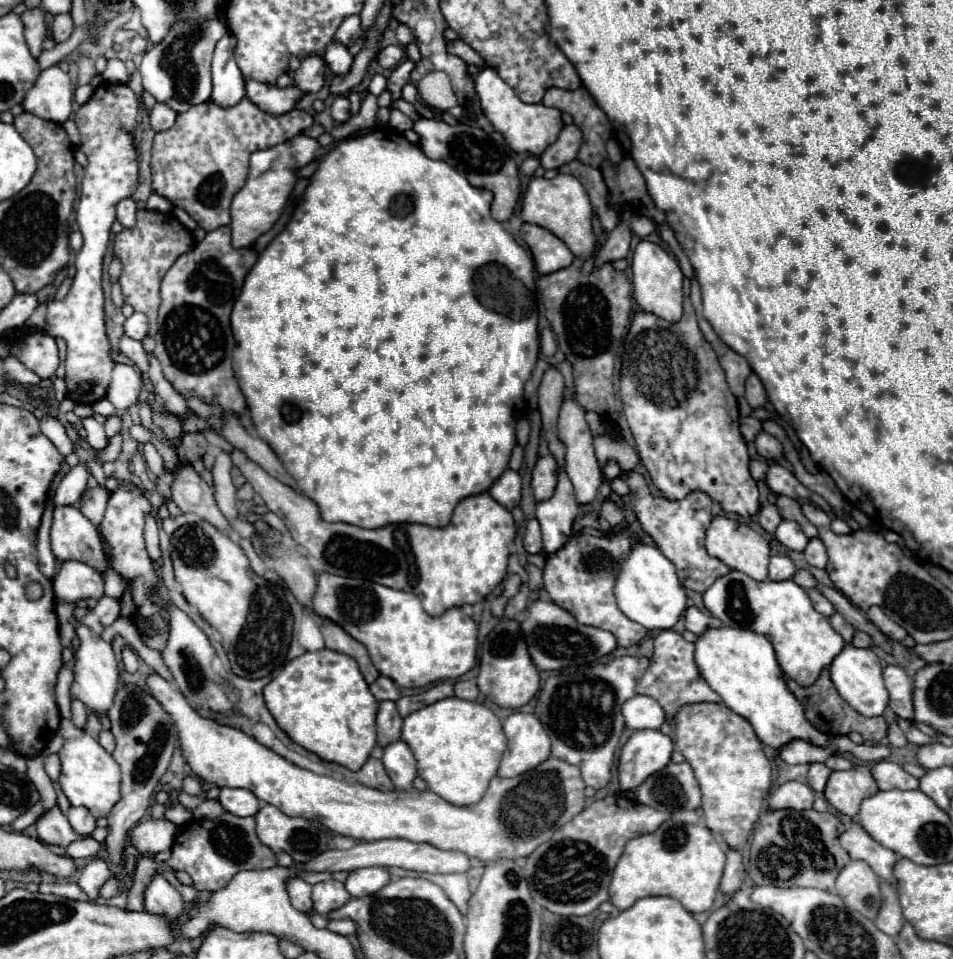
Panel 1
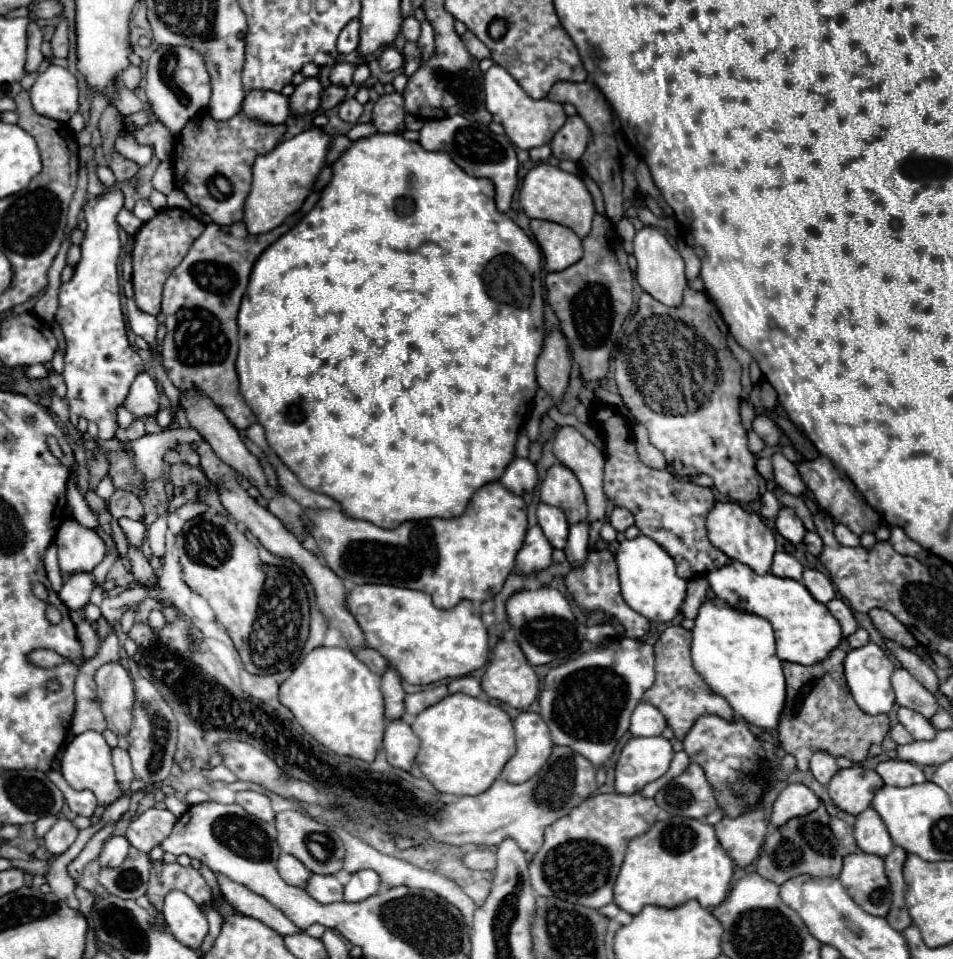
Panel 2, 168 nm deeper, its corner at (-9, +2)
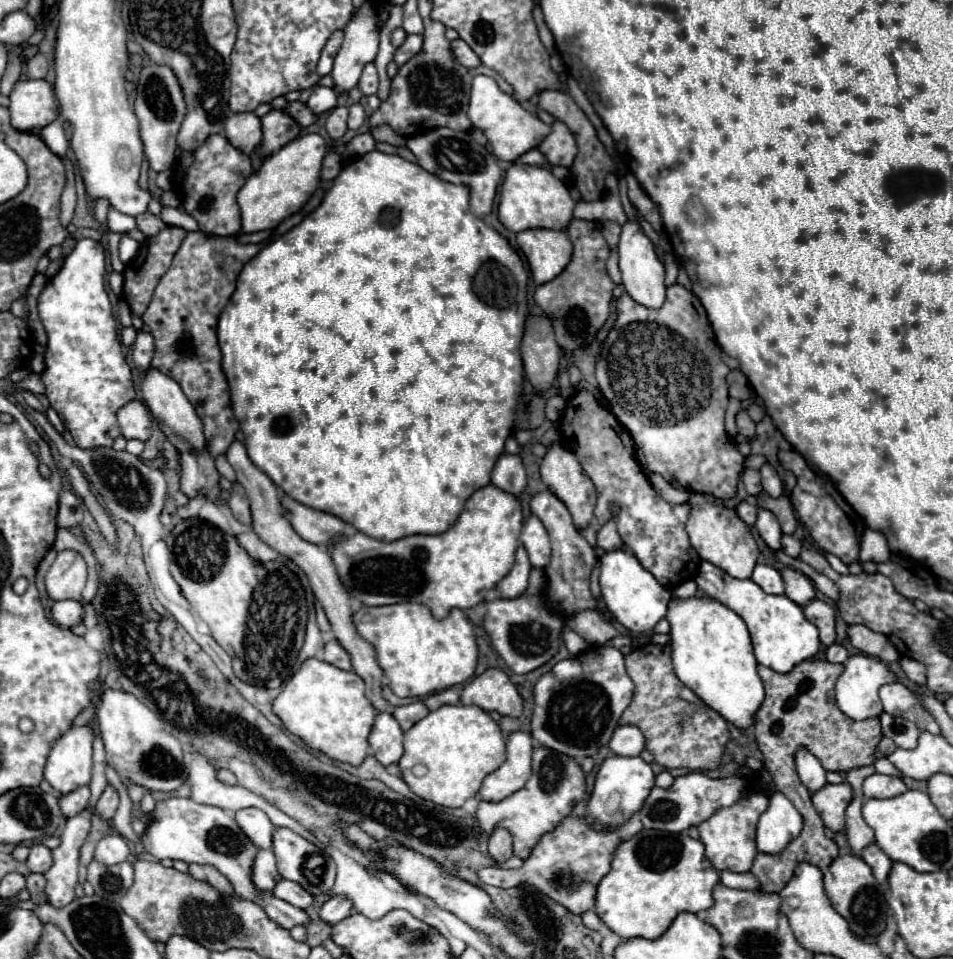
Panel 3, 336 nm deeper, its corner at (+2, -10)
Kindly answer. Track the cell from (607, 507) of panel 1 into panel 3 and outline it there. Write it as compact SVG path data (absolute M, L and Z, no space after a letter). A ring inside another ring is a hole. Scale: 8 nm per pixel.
M610 520L606 522L600 532L598 532L598 546L604 550L620 550L622 548L622 538L616 532L616 522Z

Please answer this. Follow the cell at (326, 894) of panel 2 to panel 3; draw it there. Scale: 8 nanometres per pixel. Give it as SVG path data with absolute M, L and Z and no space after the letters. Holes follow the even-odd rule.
M280 878L276 882L276 886L272 888L272 894L276 898L280 898L280 900L292 904L292 906L296 906L296 908L306 908L314 900L314 896L308 894L300 884L294 884L294 882L284 880L284 878Z

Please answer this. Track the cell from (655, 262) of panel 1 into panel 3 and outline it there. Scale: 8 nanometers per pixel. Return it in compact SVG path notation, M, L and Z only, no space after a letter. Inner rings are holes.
M626 220L620 234L618 244L618 258L620 258L620 272L622 284L626 292L646 308L660 308L666 300L666 286L664 286L664 264L656 256L656 248L652 240L642 232L636 220Z

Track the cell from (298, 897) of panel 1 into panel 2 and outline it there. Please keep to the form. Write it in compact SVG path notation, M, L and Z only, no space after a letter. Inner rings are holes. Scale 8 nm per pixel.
M289 854L279 856L279 874L287 884L297 886L301 890L305 890L305 884L309 882L309 876L311 876L311 872L295 856L289 856Z

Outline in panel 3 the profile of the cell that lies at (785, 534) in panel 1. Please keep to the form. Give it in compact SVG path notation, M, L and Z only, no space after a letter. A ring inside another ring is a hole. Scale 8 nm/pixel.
M758 510L756 516L756 530L762 536L762 540L772 548L772 550L780 550L780 538L782 538L782 530L780 524L776 520L776 516L772 512L766 510Z

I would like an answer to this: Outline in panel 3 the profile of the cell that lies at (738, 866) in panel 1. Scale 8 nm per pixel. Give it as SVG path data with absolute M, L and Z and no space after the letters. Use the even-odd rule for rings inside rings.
M750 778L750 788L742 792L742 800L738 804L732 804L730 808L718 808L714 816L704 820L698 826L700 832L700 842L706 848L706 858L712 862L716 870L732 870L732 872L748 872L752 868L752 862L756 858L756 824L760 814L768 808L768 792L762 792L758 786L758 778Z

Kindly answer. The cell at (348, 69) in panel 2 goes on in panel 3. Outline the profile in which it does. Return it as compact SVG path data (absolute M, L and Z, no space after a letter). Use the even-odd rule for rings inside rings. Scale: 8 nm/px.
M318 86L318 88L314 88L314 92L312 92L310 100L306 102L306 106L310 108L312 114L320 116L320 114L324 114L324 112L328 112L336 106L336 92L332 88Z

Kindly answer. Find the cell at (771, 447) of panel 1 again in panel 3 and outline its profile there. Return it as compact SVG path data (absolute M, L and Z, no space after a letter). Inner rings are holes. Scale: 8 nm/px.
M740 410L740 412L736 414L736 426L738 426L738 432L740 432L740 434L744 434L744 436L748 436L748 438L754 436L756 424L752 422L752 418L748 416L746 410Z

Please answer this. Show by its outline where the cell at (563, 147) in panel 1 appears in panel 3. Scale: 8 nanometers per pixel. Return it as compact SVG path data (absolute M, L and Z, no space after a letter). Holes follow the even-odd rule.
M556 120L552 124L552 132L538 146L538 150L542 150L548 164L552 164L552 166L556 166L556 164L572 166L574 156L576 156L576 142L574 142L574 136L568 130L568 126L562 124L560 120Z

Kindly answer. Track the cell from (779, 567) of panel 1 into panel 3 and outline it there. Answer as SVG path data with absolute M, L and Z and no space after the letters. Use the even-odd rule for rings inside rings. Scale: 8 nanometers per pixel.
M756 564L752 576L752 582L756 582L766 594L784 594L784 582L782 576L776 568L766 566L766 564Z

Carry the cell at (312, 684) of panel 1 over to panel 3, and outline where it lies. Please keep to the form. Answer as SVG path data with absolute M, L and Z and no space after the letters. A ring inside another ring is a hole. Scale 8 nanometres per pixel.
M308 658L300 666L300 670L284 682L282 688L282 692L274 700L274 714L284 722L288 732L300 736L310 748L324 752L332 760L348 762L352 766L360 766L364 762L364 758L368 756L368 734L374 724L376 710L368 702L364 680L358 674L340 670L318 658Z

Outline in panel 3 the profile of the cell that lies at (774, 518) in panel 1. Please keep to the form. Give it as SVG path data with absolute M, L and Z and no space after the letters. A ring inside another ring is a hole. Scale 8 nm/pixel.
M740 502L738 506L736 506L736 512L738 512L738 516L748 524L748 526L752 526L754 524L754 520L756 520L756 506L752 506L752 504L748 504L748 502Z

